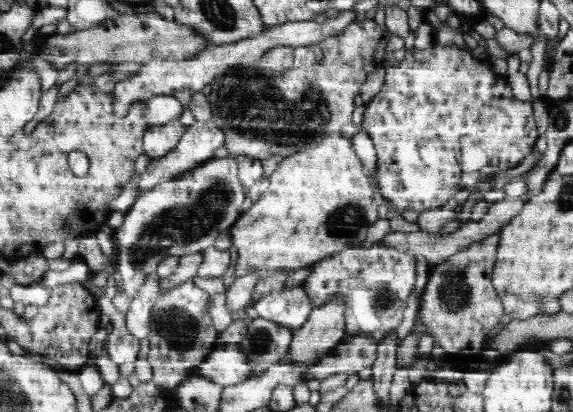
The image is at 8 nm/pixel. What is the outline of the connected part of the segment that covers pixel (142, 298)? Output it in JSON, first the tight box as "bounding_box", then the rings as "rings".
{"bounding_box":[126,269,163,340],"rings":[[[155,269],[144,277],[137,297],[130,303],[131,306],[126,313],[126,325],[129,333],[139,337],[140,340],[148,338],[151,311],[156,307],[161,291],[163,291],[163,281],[161,281],[161,274]]]}

